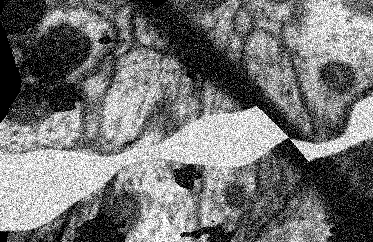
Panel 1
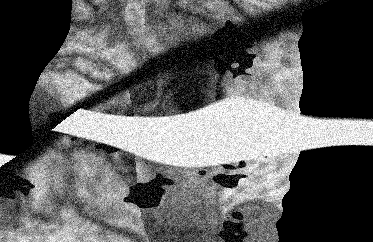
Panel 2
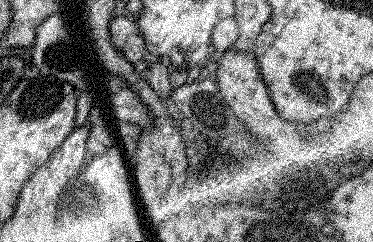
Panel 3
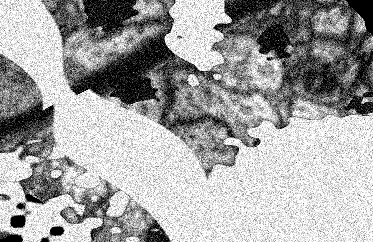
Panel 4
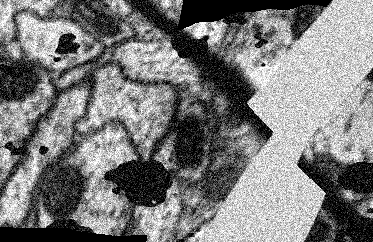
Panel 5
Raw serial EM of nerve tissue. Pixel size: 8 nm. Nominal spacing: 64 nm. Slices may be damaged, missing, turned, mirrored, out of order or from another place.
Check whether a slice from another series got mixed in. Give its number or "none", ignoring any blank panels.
none

